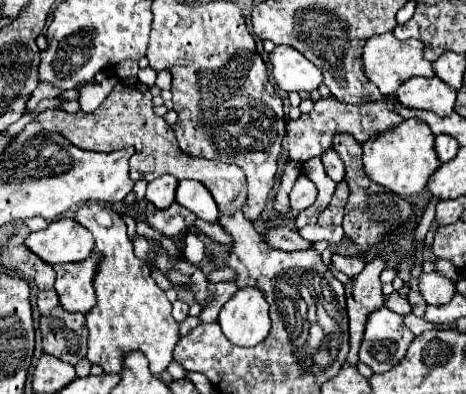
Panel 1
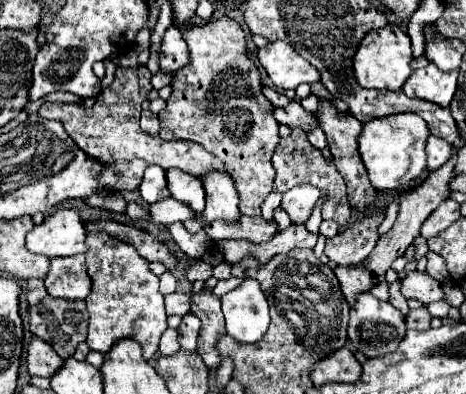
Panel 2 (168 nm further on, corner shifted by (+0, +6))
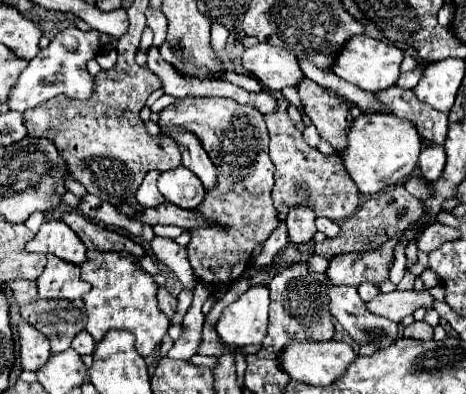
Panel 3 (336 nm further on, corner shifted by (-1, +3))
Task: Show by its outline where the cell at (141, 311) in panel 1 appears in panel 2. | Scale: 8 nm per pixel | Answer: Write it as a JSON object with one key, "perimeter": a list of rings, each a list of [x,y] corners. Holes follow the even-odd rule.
{"perimeter":[[[104,231],[88,233],[86,245],[86,265],[92,279],[92,291],[86,297],[90,313],[86,343],[92,351],[106,355],[116,341],[134,339],[144,347],[146,361],[150,361],[158,353],[162,333],[168,329],[168,315],[164,311],[164,295],[158,291],[158,277],[152,275],[148,261],[142,259],[132,245],[126,245]]]}

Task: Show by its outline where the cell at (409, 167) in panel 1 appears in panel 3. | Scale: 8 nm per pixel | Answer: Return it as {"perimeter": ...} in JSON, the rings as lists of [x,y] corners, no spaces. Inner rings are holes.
{"perimeter":[[[359,114],[347,128],[347,148],[343,148],[339,156],[345,172],[355,182],[359,192],[375,194],[397,180],[411,176],[417,166],[419,152],[421,138],[411,122],[387,114]]]}

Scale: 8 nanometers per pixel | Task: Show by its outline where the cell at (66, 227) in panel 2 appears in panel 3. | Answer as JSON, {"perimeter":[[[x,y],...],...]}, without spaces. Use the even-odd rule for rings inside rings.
{"perimeter":[[[61,220],[45,222],[33,240],[27,242],[29,252],[43,252],[43,254],[55,254],[65,262],[71,264],[83,264],[85,260],[85,244],[77,238],[77,234],[63,224]]]}

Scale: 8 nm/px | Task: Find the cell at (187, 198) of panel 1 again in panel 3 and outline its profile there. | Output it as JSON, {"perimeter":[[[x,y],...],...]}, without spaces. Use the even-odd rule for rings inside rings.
{"perimeter":[[[185,166],[161,172],[157,180],[157,188],[165,196],[165,200],[187,210],[197,208],[205,196],[205,188],[201,180]]]}

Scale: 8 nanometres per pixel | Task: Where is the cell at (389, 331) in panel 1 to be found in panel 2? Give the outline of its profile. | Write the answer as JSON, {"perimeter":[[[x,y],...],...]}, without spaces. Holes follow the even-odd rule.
{"perimeter":[[[362,293],[362,297],[358,297],[356,305],[350,309],[350,325],[348,325],[350,343],[368,359],[384,357],[386,353],[396,351],[404,335],[406,335],[404,315],[390,303],[376,299],[372,293]]]}

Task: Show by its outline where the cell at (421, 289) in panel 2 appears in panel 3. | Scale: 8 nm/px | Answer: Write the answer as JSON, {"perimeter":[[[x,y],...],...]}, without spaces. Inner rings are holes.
{"perimeter":[[[393,290],[389,294],[379,294],[375,300],[367,302],[367,310],[375,316],[383,316],[389,318],[391,322],[401,322],[405,316],[413,314],[413,310],[417,310],[419,306],[423,308],[431,308],[431,294],[429,292],[415,292],[415,290],[407,290],[407,292],[399,292]]]}

